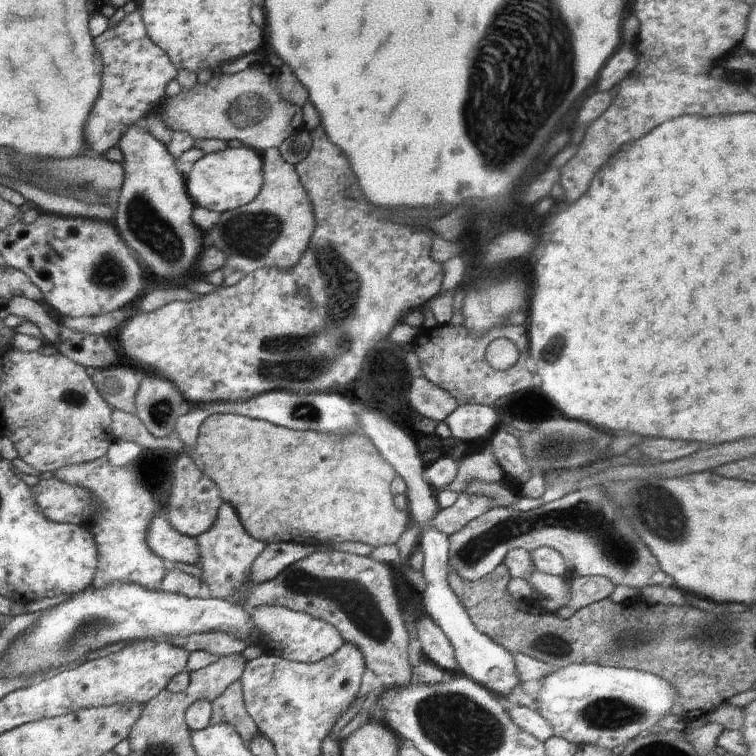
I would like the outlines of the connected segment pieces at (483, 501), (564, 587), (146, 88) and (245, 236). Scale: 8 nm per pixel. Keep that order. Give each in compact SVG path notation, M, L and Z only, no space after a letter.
M461 492L456 502L445 509L439 509L434 526L447 537L462 530L471 520L496 506L493 498L476 493Z
M532 569L527 576L528 584L538 592L541 598L553 600L563 607L570 598L570 578L547 575L546 573Z
M139 6L132 14L125 16L118 28L106 29L94 38L94 44L104 62L104 70L98 98L86 118L84 139L88 153L104 156L107 150L118 144L131 125L152 114L152 108L161 104L166 85L177 78L177 68L168 55L148 38Z
M277 148L265 150L261 157L263 159L263 185L258 196L252 202L239 206L237 209L221 212L218 222L203 233L204 247L215 246L221 250L227 256L224 267L228 271L234 269L242 271L245 275L268 267L282 270L293 267L307 250L316 226L313 204L294 166L282 158Z

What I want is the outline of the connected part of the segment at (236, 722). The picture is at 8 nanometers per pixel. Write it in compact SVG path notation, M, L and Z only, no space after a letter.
M240 679L235 680L220 696L217 696L211 702L208 726L220 723L232 725L246 746L249 746L249 742L259 732L259 727L247 713Z

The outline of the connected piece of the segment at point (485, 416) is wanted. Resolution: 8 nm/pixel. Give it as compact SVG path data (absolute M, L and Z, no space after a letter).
M466 403L458 405L445 420L454 438L472 442L492 432L499 423L499 416L491 405Z

